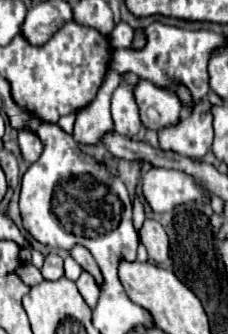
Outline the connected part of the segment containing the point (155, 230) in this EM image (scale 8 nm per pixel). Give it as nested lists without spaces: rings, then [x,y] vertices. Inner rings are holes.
[[[146,218],[146,222],[140,228],[140,240],[148,250],[148,256],[152,262],[162,264],[164,260],[168,260],[168,236],[164,232],[164,228],[160,226],[160,222],[154,222],[152,218]]]

